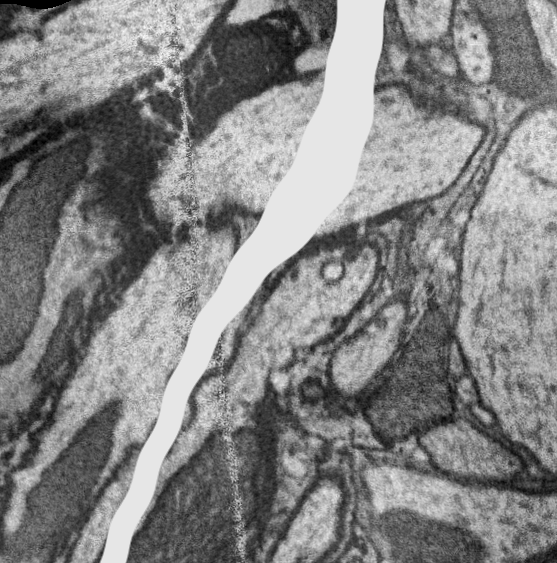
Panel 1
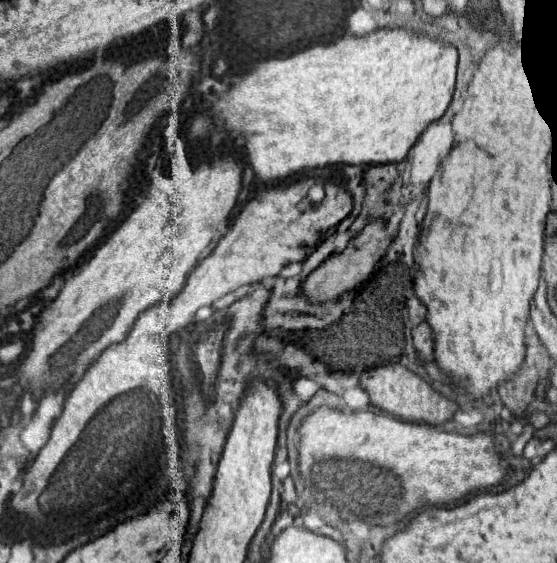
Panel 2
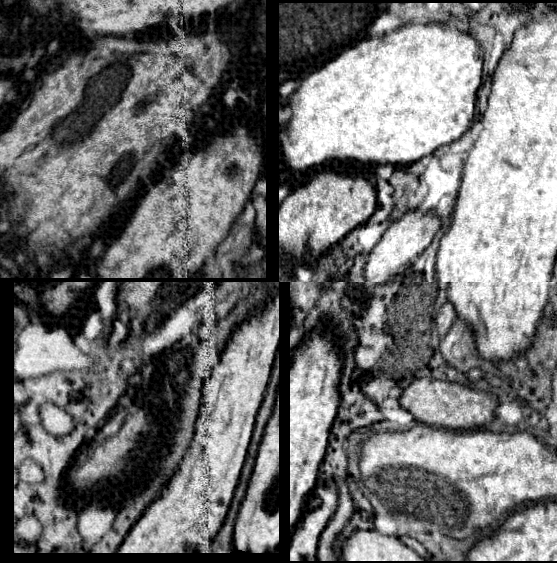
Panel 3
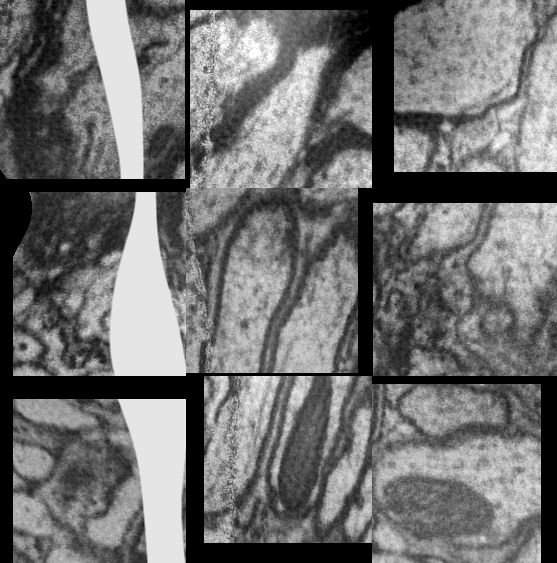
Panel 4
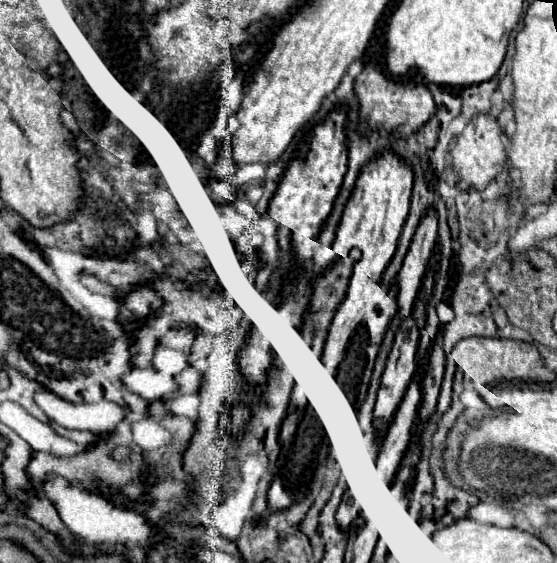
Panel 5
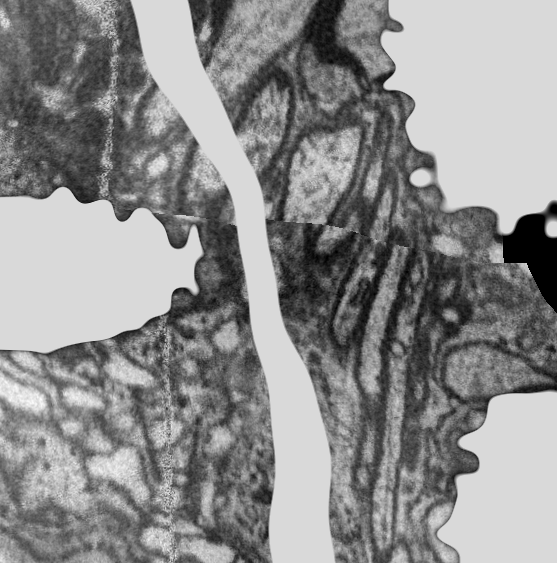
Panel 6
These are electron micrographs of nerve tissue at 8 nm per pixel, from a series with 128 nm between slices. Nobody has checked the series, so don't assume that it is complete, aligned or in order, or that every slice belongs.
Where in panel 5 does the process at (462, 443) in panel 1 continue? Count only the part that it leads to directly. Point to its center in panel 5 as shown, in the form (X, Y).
(475, 363)

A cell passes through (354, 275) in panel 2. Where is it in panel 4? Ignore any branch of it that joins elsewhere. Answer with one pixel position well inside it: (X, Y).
(453, 222)

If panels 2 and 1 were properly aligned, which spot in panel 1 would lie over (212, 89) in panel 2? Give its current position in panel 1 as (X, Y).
(222, 124)

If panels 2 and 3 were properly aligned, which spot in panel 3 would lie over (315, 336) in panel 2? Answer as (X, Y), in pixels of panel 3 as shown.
(342, 365)

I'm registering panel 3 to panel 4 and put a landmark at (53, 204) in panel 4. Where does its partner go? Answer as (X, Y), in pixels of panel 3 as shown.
(38, 188)

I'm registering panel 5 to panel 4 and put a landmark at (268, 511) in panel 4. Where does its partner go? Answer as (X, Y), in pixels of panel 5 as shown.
(255, 532)

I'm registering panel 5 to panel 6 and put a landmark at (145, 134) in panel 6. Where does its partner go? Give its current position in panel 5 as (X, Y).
(259, 112)

